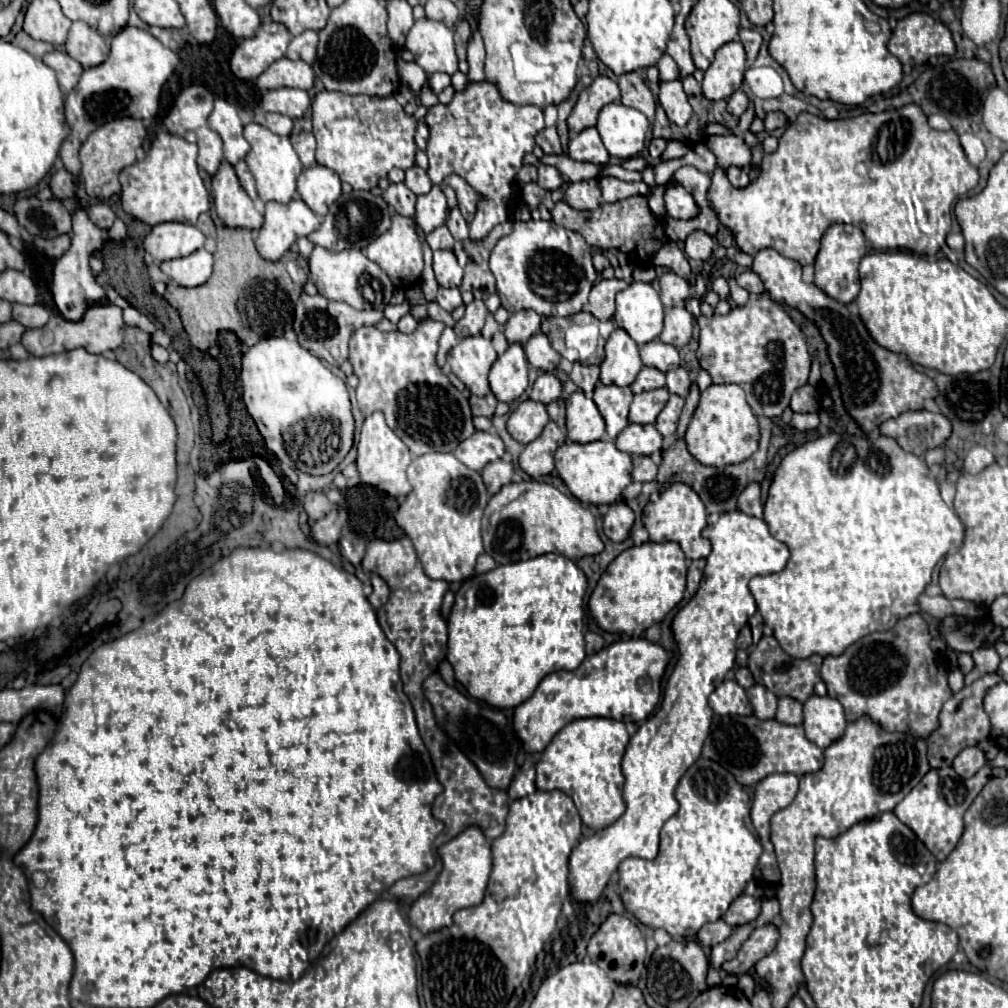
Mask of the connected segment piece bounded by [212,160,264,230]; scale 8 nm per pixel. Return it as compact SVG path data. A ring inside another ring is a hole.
M226 160L220 164L220 170L212 176L212 194L216 214L226 226L248 230L258 230L262 226L262 214L254 208L254 202L240 186L232 164L228 164Z

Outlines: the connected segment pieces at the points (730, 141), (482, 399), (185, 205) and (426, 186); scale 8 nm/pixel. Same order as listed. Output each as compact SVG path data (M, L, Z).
M710 136L706 140L706 146L714 152L714 156L718 158L718 166L724 170L728 170L730 166L744 168L750 164L750 148L740 136Z
M490 392L486 396L470 396L470 410L474 416L486 416L492 418L496 410L496 396Z
M160 132L152 142L144 160L126 166L120 172L122 184L122 210L150 226L162 222L182 222L182 224L196 224L202 212L210 208L208 190L198 174L196 166L198 146L186 142L180 136L170 132Z
M412 166L412 168L408 168L404 174L406 174L404 184L406 184L416 196L428 194L428 190L432 188L432 182L430 182L426 170L422 170L420 166Z

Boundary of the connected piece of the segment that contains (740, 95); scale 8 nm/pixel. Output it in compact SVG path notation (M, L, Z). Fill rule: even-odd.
M736 90L736 92L728 98L728 110L730 110L734 116L742 116L744 110L748 108L748 104L750 104L750 100L748 100L748 96L746 96L742 90Z

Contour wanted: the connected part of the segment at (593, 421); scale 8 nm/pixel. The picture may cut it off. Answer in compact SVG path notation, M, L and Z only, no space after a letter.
M576 390L566 400L566 428L568 438L578 444L596 442L604 436L604 418L598 412L594 400L586 398L582 390Z

